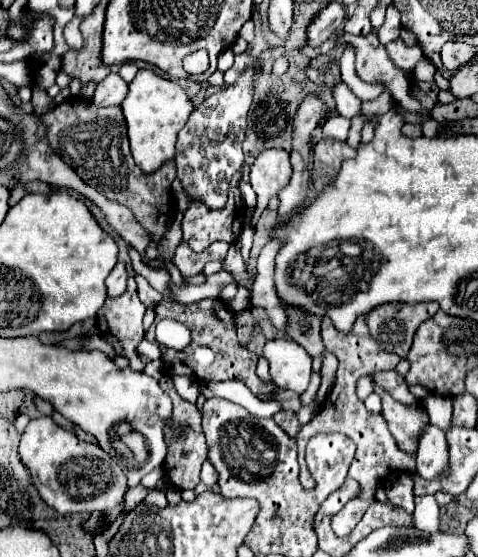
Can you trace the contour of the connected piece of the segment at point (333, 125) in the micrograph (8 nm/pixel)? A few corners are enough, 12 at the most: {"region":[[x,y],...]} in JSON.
{"region":[[335,115],[322,126],[326,138],[345,141],[351,121]]}

